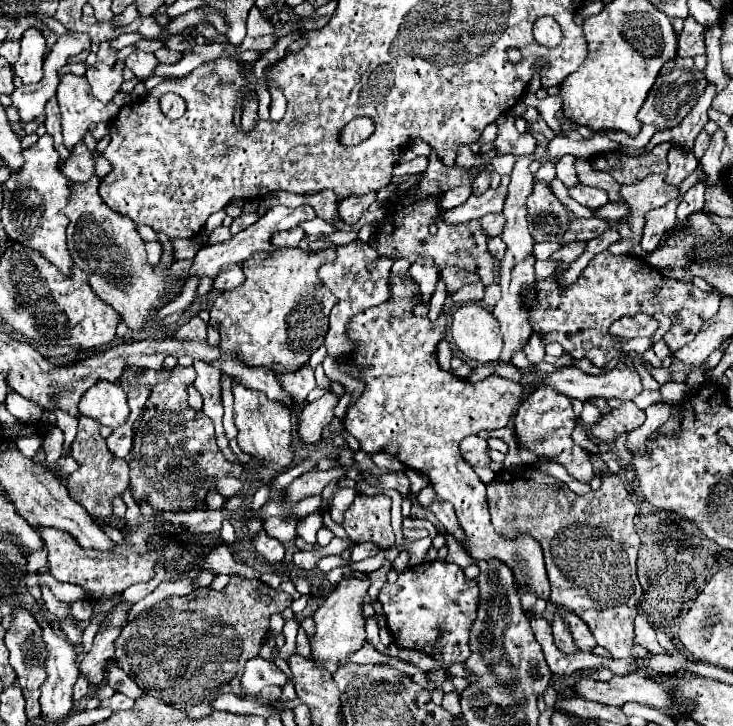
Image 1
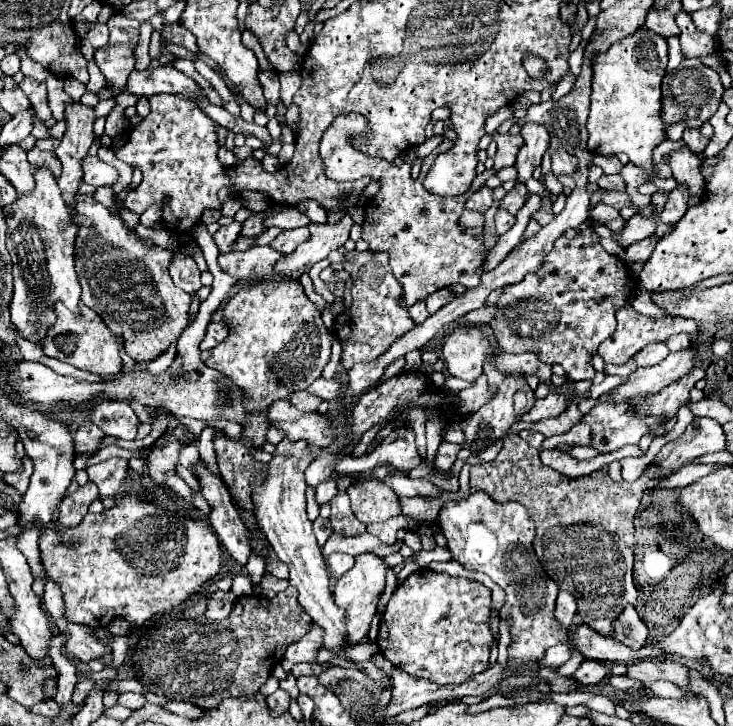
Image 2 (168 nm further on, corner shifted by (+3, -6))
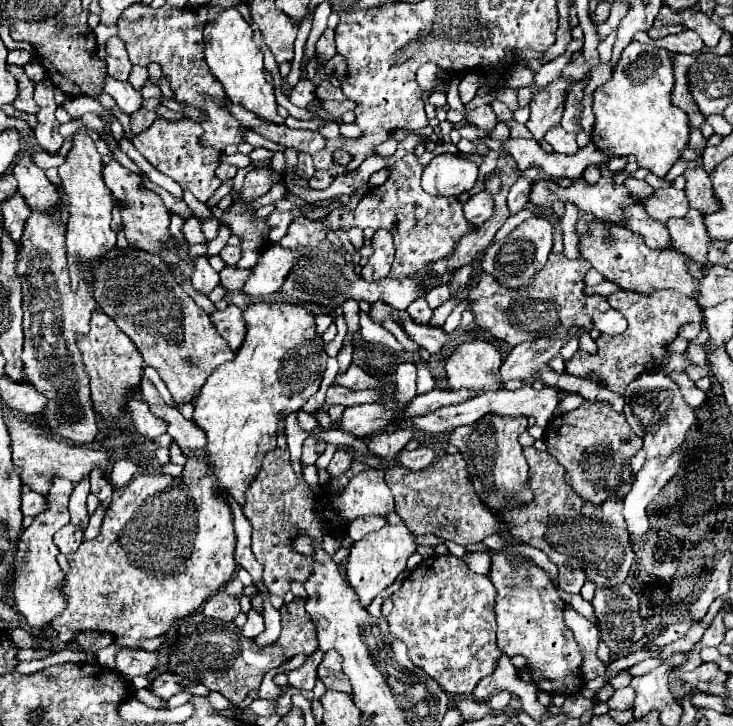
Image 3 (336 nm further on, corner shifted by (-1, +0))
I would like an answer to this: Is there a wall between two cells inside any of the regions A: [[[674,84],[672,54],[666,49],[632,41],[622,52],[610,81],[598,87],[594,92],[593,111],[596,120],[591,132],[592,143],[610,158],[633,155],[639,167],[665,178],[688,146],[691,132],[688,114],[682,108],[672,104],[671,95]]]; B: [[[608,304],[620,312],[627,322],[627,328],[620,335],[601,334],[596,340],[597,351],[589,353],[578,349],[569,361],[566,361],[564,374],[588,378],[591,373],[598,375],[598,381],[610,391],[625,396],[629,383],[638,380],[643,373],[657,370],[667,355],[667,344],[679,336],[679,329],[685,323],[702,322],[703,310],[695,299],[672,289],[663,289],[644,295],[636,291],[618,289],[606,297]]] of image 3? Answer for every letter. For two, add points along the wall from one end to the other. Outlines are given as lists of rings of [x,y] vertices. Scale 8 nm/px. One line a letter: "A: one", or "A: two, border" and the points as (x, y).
A: one
B: one

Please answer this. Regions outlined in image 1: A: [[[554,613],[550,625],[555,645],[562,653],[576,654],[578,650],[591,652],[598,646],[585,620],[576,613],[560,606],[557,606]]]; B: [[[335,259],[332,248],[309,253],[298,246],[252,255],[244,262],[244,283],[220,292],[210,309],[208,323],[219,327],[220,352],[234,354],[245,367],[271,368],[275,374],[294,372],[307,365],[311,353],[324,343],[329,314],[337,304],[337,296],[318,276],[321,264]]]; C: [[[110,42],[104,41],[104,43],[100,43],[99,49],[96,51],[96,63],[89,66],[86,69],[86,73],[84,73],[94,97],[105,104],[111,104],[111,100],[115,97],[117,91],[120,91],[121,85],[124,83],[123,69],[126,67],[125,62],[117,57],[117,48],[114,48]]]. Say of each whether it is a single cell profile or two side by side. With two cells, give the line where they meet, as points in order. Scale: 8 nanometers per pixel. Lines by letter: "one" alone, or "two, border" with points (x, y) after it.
A: two, border (561, 607), (559, 612), (569, 626), (572, 641), (577, 650)
B: one
C: one

